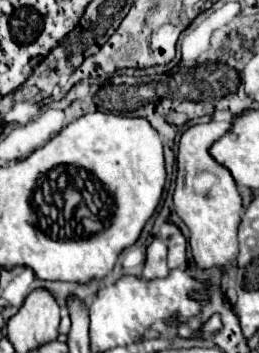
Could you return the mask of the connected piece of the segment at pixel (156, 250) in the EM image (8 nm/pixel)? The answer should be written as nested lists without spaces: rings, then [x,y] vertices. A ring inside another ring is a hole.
[[[155,238],[147,248],[147,262],[145,262],[145,268],[143,268],[143,278],[155,280],[155,278],[165,278],[167,274],[169,274],[167,246],[165,246],[163,240]]]

